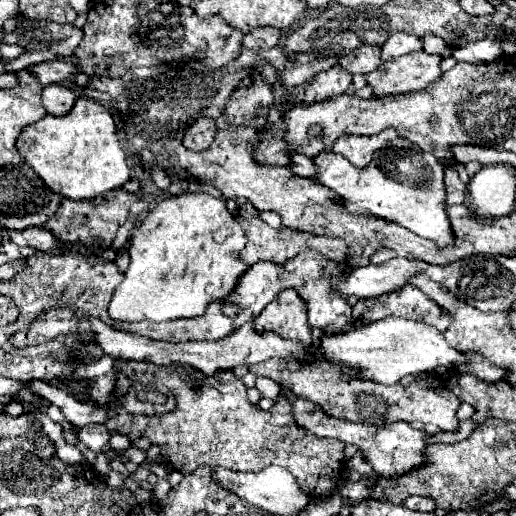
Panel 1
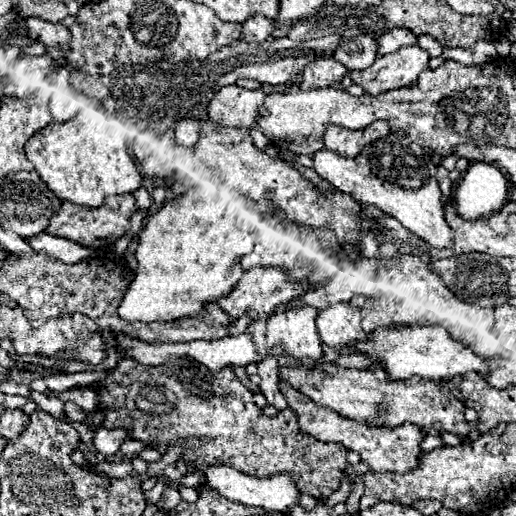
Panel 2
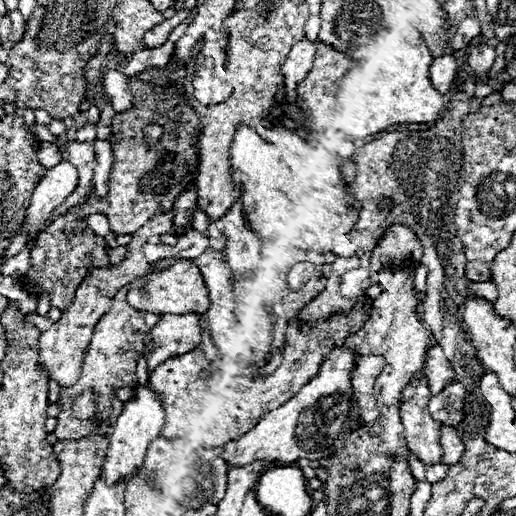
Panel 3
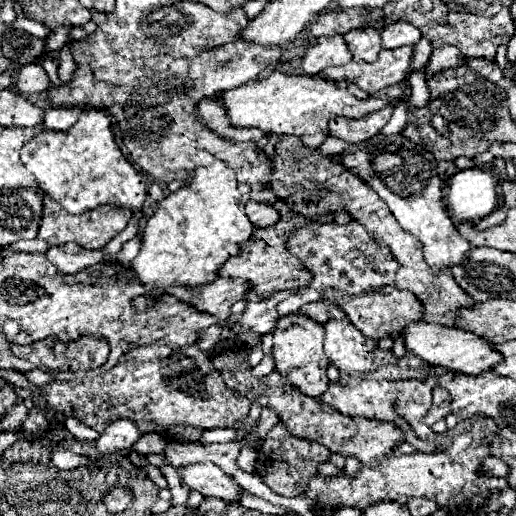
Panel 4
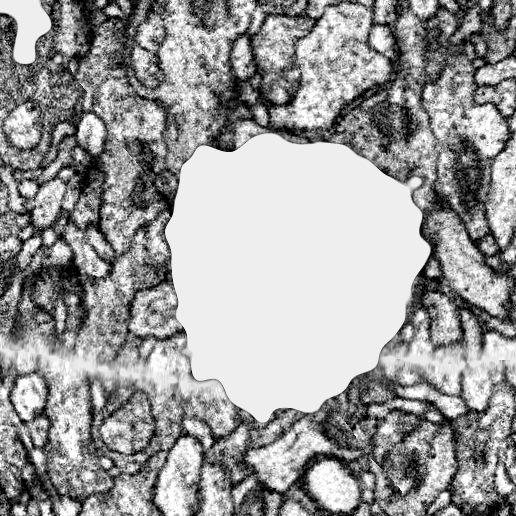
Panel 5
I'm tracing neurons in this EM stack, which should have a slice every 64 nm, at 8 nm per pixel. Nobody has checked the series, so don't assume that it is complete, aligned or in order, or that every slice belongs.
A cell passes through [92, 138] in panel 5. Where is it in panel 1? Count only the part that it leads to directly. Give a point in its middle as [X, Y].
[95, 436]

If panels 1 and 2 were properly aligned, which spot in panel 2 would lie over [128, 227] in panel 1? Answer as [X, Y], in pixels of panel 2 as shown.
[136, 231]

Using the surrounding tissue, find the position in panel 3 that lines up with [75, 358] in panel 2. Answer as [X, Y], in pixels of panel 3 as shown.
[202, 66]

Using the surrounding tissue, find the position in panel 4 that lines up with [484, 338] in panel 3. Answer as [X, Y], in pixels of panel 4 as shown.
[300, 8]

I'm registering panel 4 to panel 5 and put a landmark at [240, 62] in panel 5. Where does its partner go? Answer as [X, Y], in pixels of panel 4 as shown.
[82, 263]

